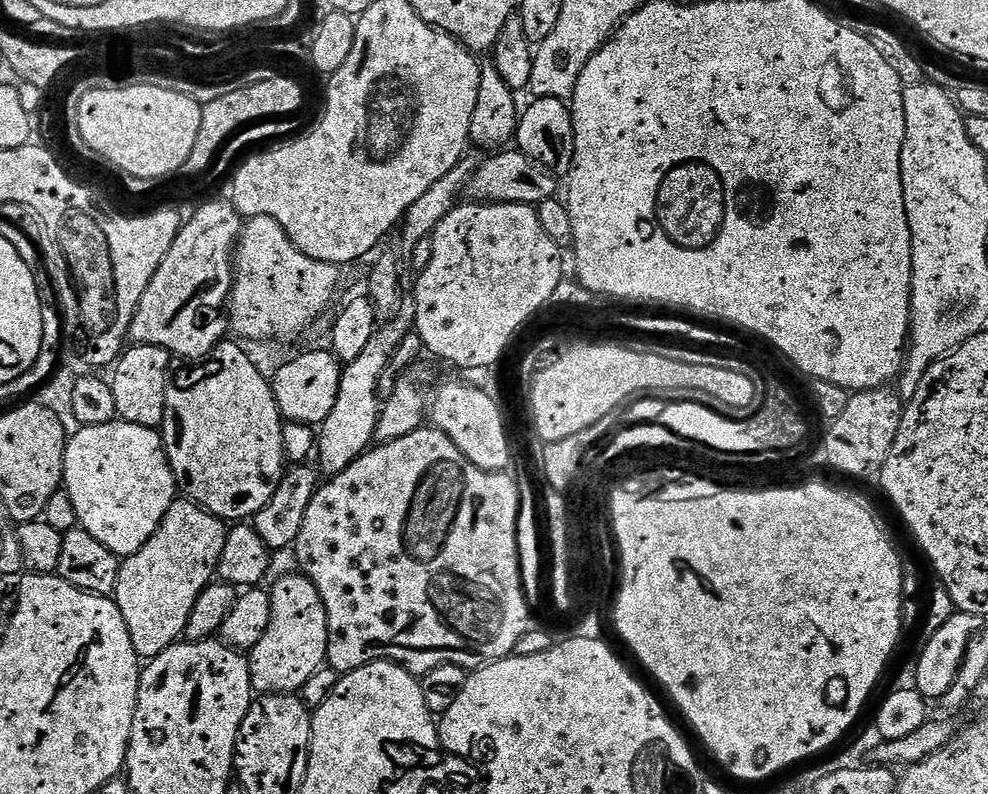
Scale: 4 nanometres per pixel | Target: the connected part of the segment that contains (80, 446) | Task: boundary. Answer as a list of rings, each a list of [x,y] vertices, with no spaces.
[[[114,419],[98,426],[80,426],[77,432],[67,437],[64,446],[63,491],[70,494],[79,527],[85,528],[102,546],[106,546],[118,557],[133,556],[158,530],[166,510],[178,498],[176,479],[164,449],[163,435],[157,429],[131,424]]]

